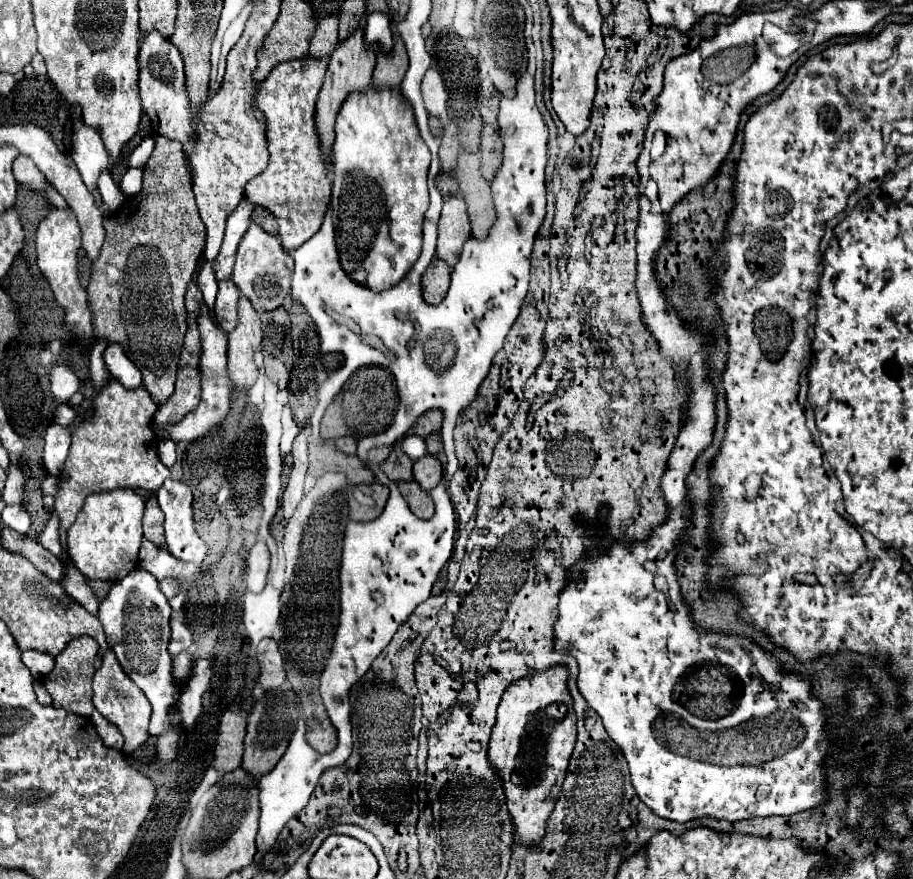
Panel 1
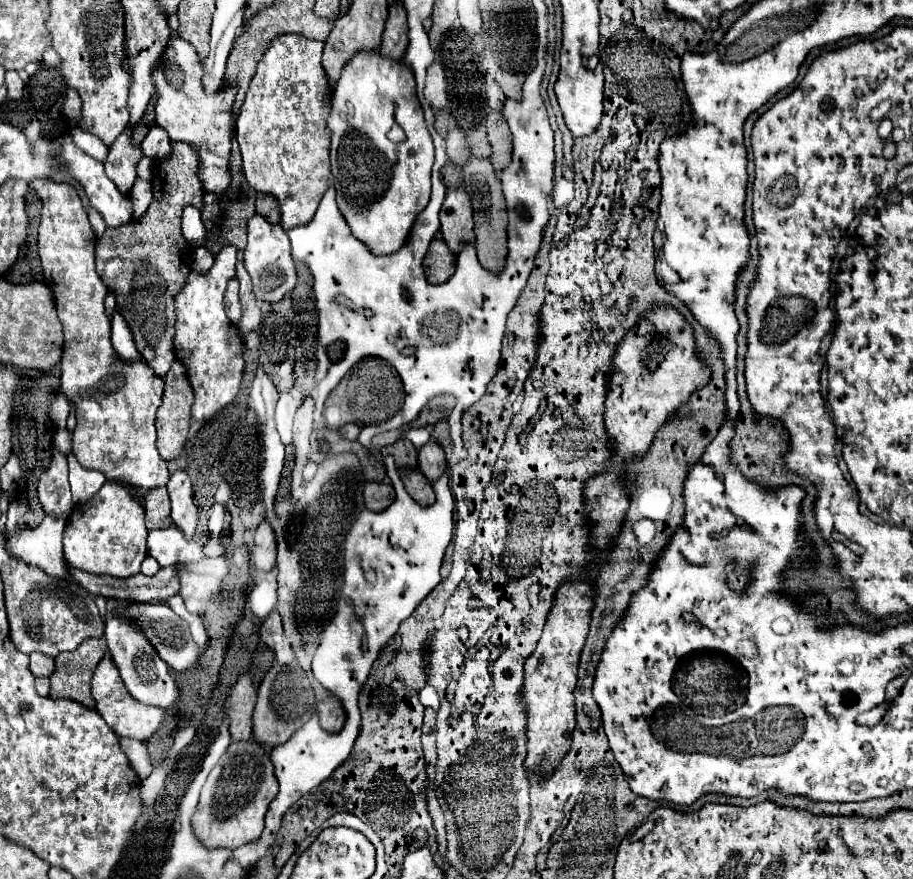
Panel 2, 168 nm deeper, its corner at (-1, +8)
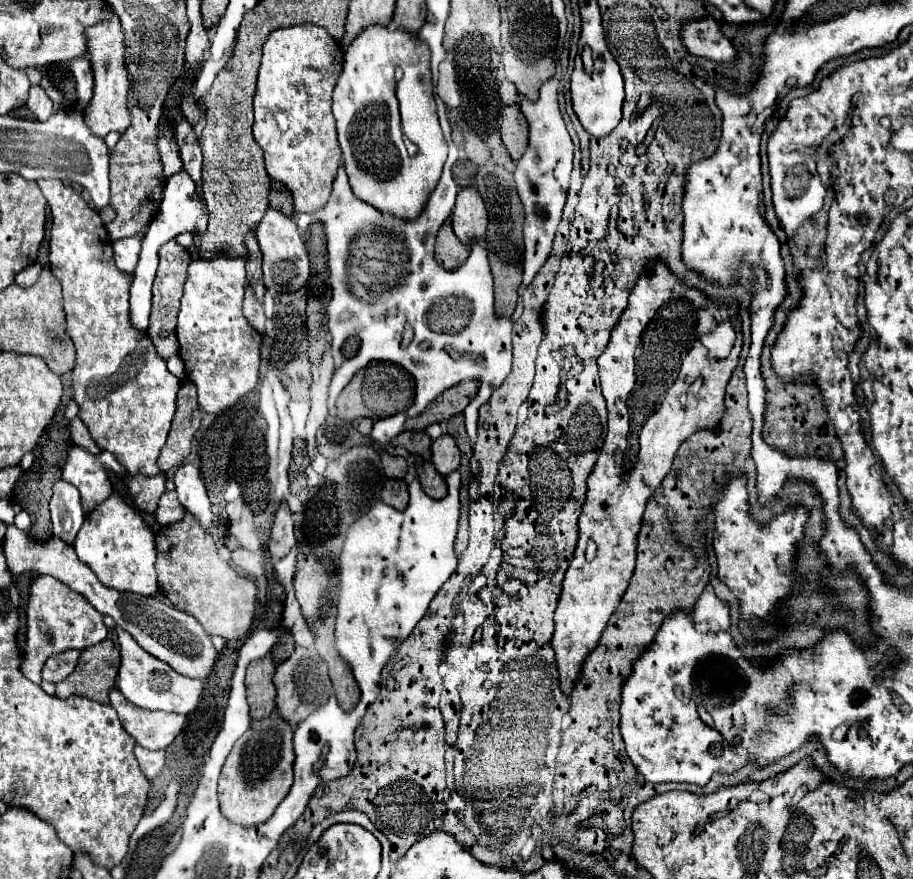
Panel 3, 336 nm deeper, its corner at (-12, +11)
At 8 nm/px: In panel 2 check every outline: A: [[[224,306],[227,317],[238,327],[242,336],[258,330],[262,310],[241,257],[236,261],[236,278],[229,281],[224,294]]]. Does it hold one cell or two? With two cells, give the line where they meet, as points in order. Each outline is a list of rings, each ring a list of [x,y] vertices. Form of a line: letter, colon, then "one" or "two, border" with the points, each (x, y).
A: two, border (236, 277), (239, 284), (237, 296), (241, 310), (237, 325)

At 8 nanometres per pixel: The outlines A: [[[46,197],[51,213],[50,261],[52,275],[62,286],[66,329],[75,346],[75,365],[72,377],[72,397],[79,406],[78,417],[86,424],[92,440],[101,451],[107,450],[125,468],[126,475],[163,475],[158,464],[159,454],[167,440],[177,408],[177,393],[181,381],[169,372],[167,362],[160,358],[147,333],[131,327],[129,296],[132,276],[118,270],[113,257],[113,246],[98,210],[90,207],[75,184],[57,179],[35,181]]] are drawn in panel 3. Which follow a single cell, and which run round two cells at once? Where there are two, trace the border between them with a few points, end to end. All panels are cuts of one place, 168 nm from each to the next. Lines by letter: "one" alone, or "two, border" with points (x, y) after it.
A: one

